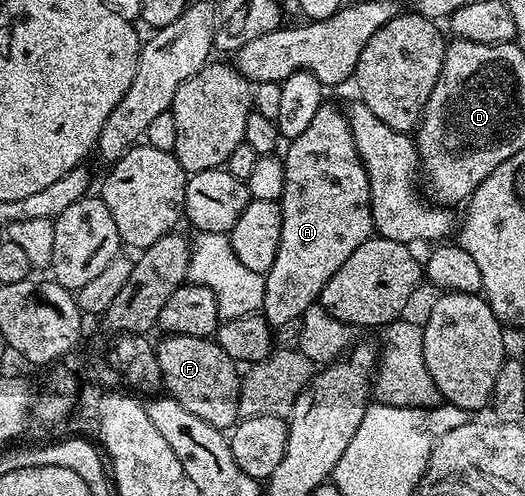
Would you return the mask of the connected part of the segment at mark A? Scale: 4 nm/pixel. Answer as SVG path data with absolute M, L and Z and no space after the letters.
M324 102L310 126L298 137L287 141L283 152L284 192L278 201L282 214L282 234L278 254L274 254L274 262L264 276L262 309L264 319L276 330L287 324L295 325L304 311L319 301L326 282L338 274L338 266L342 266L342 262L346 262L346 258L350 258L350 254L354 254L362 242L371 240L374 235L370 182L362 158L354 146L347 115L341 109L339 112L330 102Z

